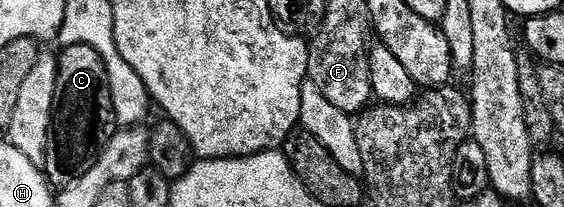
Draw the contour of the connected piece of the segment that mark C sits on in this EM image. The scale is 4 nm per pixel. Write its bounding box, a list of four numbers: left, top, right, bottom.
[43,44,118,186]

